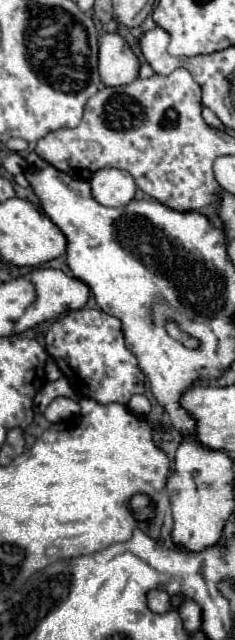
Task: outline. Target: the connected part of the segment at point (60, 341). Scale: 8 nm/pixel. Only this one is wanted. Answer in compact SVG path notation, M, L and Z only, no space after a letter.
M100 309L70 311L54 321L46 333L46 351L56 359L72 389L82 397L96 399L98 403L128 405L132 395L144 393L146 377L140 371L136 357L124 345L120 321Z

